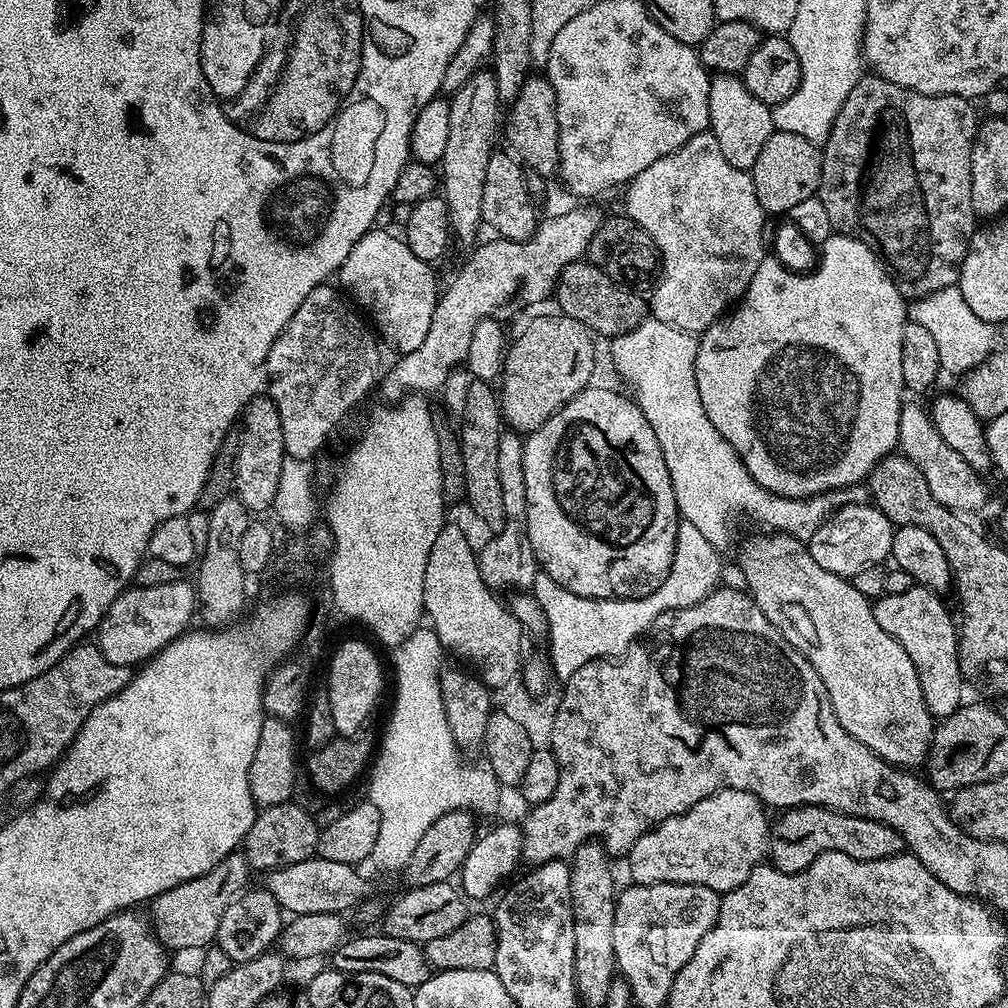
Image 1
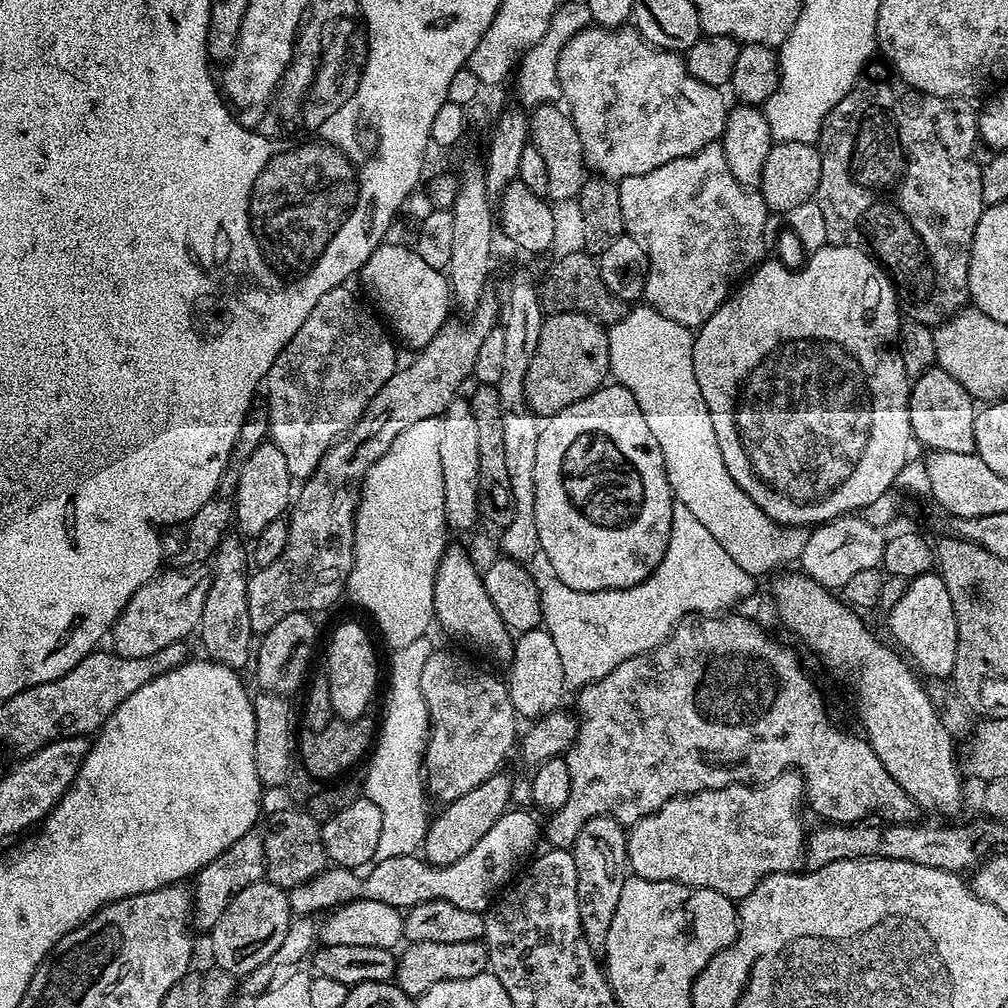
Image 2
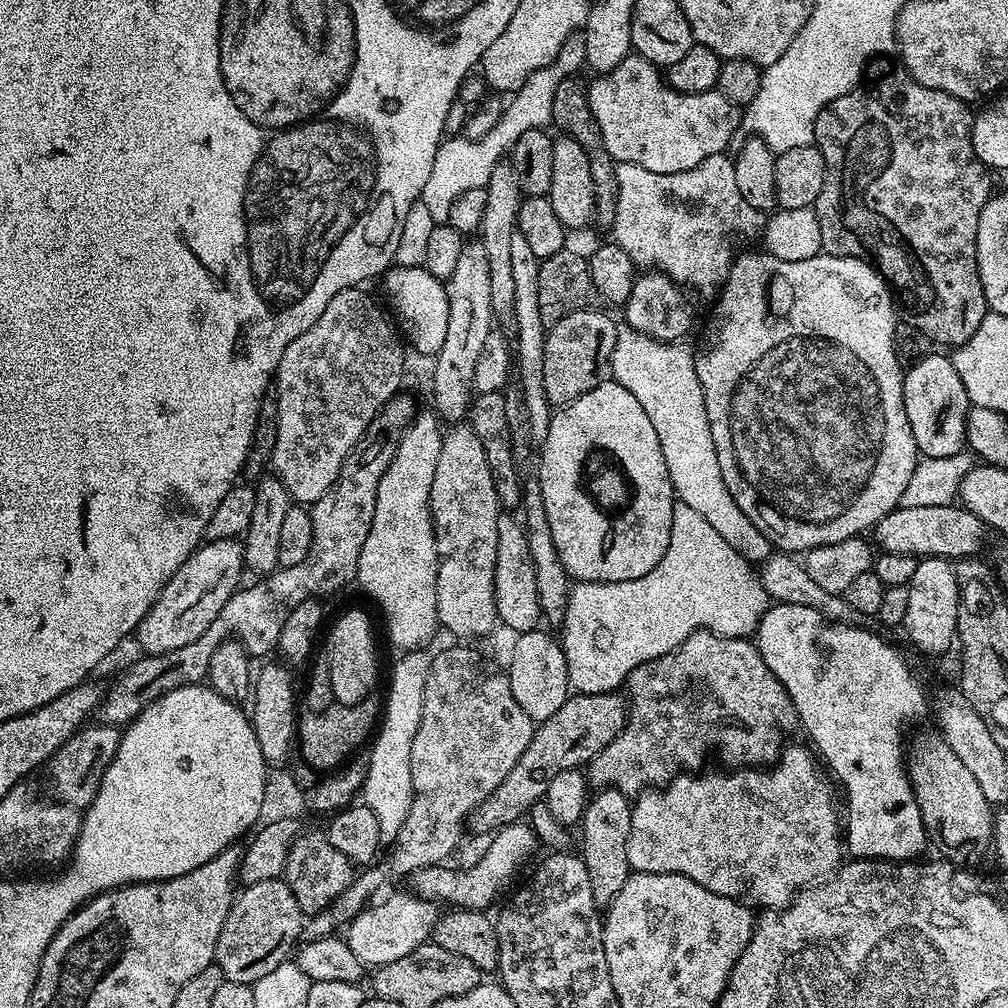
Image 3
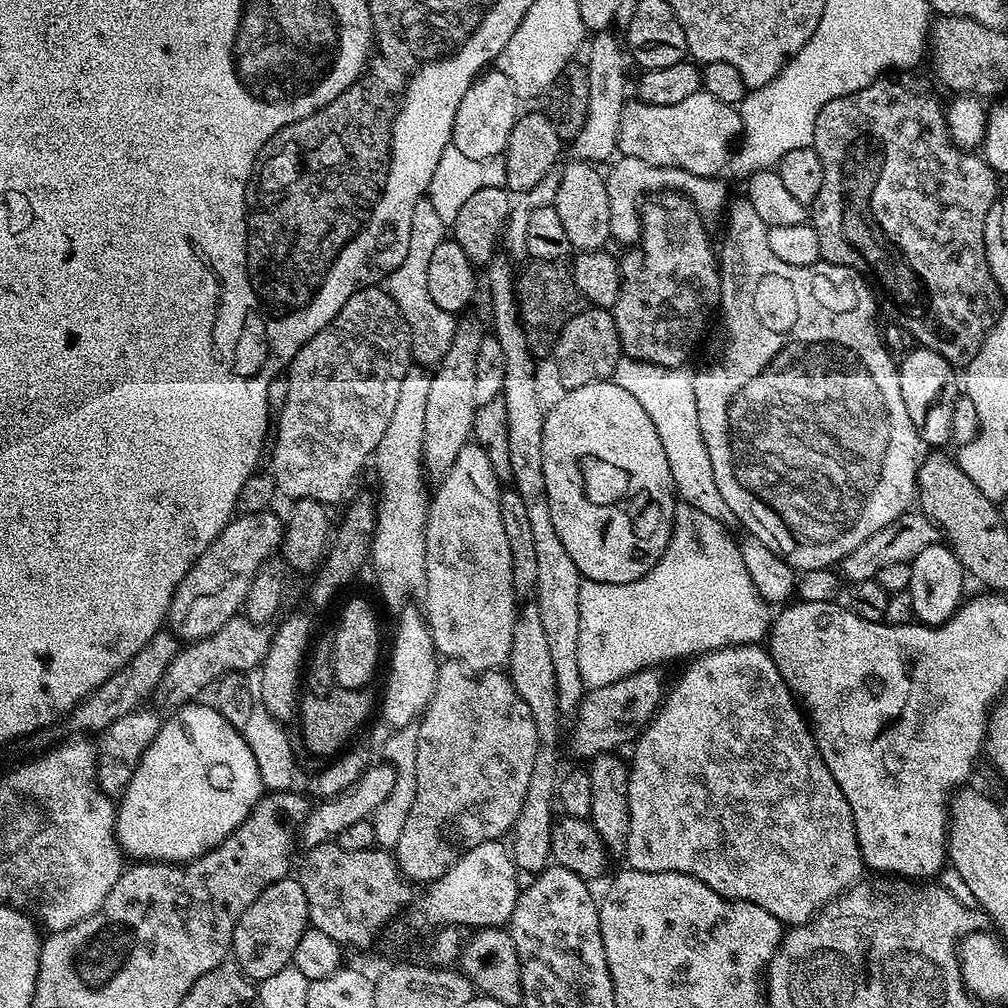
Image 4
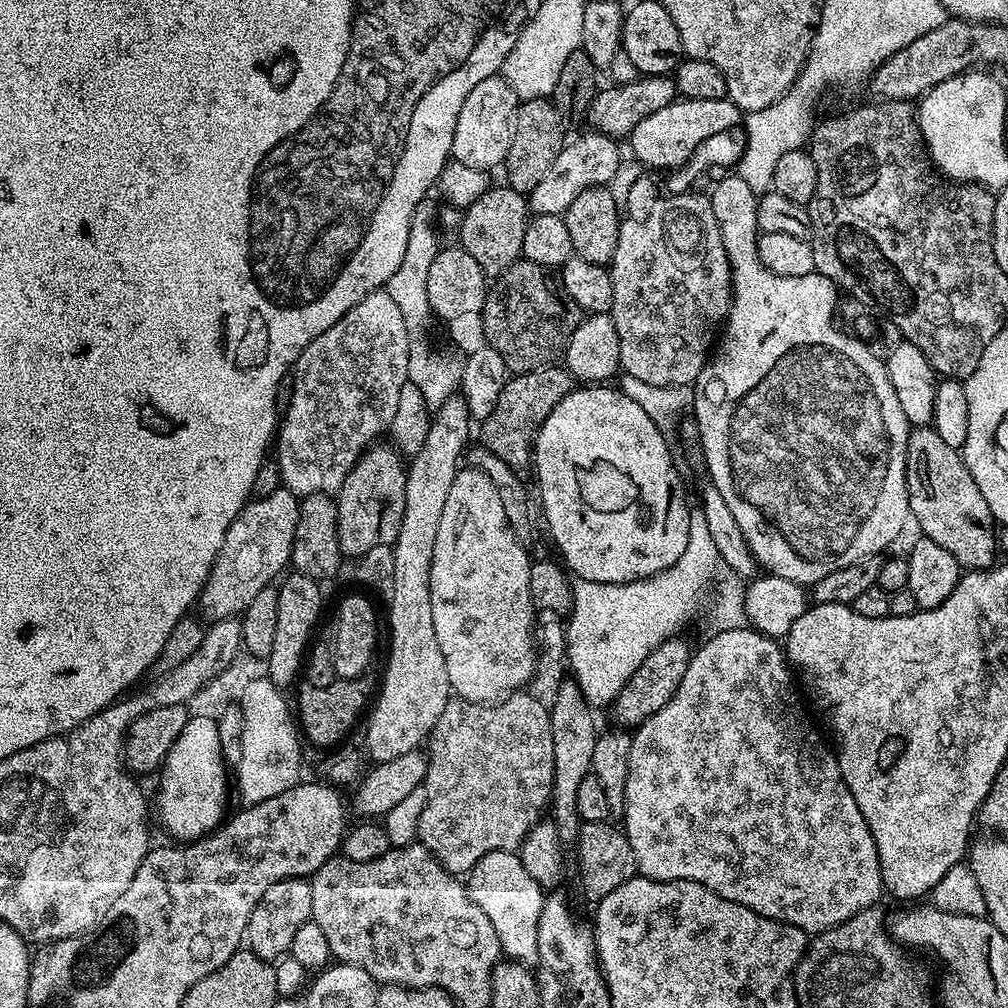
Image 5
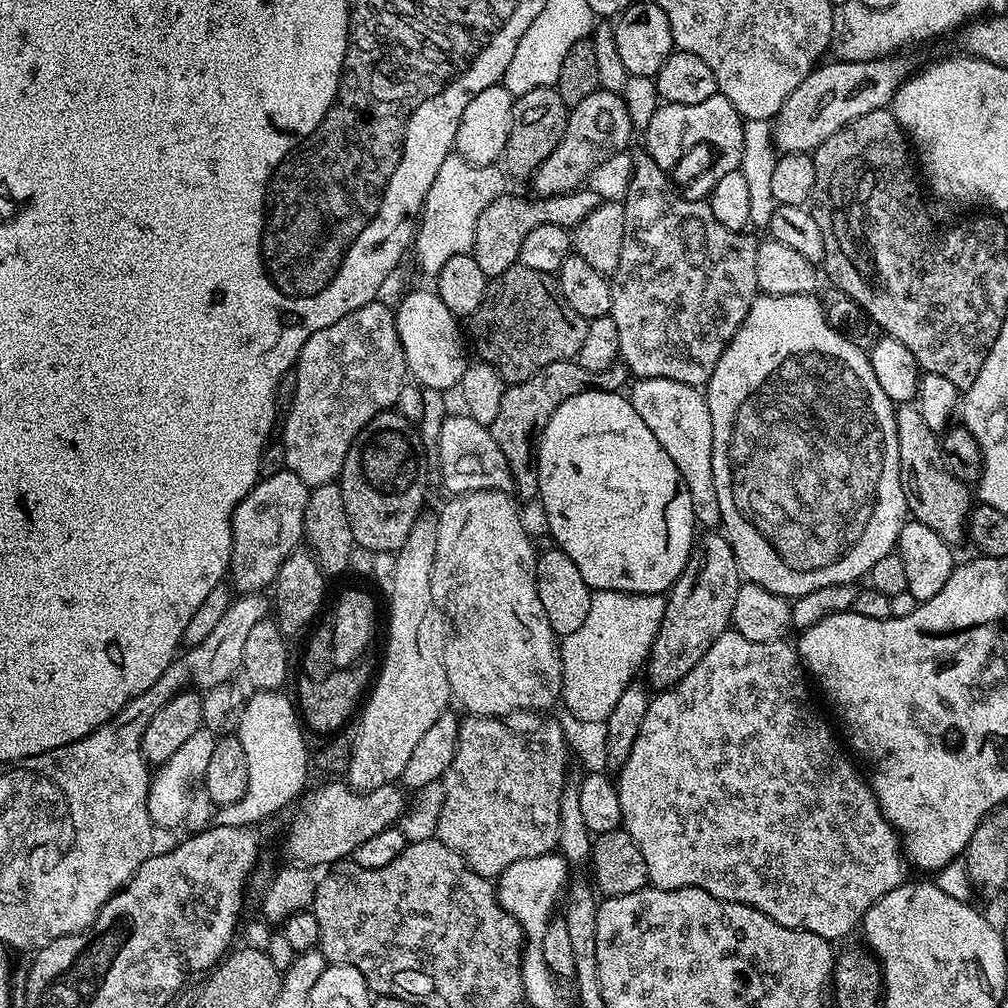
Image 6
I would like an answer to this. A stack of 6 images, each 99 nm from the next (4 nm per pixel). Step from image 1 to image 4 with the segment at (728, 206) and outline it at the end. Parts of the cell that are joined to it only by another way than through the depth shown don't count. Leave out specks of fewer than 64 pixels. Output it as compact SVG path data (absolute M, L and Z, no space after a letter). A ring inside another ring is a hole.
M620 156L619 159L611 165L612 169L607 169L606 179L608 182L608 197L610 198L610 230L612 231L612 240L615 243L624 244L623 246L635 245L640 238L640 214L642 211L642 201L645 199L644 192L656 192L652 194L672 193L687 196L689 202L696 207L697 212L705 218L711 218L725 211L729 203L728 188L723 184L723 179L715 176L695 176L686 170L677 168L659 168L653 164L642 162L642 158L630 158L629 156Z

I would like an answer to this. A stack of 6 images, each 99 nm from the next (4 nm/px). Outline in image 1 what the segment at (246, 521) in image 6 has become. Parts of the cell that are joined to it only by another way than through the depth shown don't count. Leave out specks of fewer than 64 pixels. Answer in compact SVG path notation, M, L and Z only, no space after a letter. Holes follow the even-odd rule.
M187 579L166 585L129 586L106 610L94 633L94 643L106 662L123 668L143 665L170 642L189 631L188 624L198 612L195 587Z

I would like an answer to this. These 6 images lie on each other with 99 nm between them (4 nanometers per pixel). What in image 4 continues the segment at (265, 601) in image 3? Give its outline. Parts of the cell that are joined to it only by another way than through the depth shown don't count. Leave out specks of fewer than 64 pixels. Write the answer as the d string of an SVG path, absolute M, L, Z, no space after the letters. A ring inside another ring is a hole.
M243 614L230 618L230 622L226 622L226 626L222 626L222 630L218 630L213 636L181 647L180 653L174 658L174 662L170 662L170 666L166 666L166 674L162 674L158 686L152 691L151 703L160 710L175 710L203 697L200 695L207 688L209 691L227 672L248 674L251 673L251 668L252 671L259 669L266 658L271 638L272 632L265 625L250 622Z

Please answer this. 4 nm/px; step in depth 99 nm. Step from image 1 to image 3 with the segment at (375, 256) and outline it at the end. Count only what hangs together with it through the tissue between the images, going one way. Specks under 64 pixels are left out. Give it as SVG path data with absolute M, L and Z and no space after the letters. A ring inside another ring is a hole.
M393 266L384 273L382 283L384 283L384 296L388 299L387 307L403 339L409 345L412 343L416 347L418 355L434 358L442 350L442 342L446 338L446 322L450 322L450 306L445 281L434 278L434 274L430 274L423 266Z

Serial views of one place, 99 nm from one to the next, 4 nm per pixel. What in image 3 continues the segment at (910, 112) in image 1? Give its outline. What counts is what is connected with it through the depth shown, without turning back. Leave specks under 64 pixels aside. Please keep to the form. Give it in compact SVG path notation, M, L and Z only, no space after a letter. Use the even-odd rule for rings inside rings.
M903 70L892 72L889 76L880 76L873 84L867 82L850 89L842 98L834 98L818 114L814 122L814 143L820 149L826 162L826 178L822 182L822 194L818 194L814 209L822 230L822 248L830 256L849 256L860 258L871 264L880 276L888 283L894 293L894 304L899 315L906 323L916 326L932 340L933 345L945 344L948 350L955 350L982 326L982 318L989 315L986 294L982 294L982 278L978 274L976 261L976 235L978 234L978 218L990 199L988 192L988 176L983 164L974 154L972 145L972 121L974 112L965 101L954 98L942 90L934 90L930 86L922 86L910 73Z

